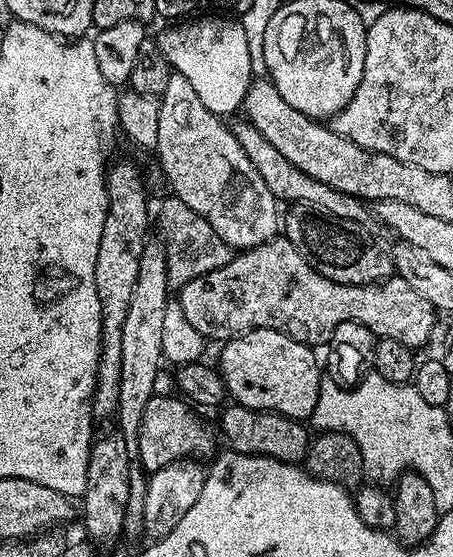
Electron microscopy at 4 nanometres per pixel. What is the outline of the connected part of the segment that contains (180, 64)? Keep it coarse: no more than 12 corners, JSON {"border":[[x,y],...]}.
{"border":[[191,17],[157,36],[174,74],[214,115],[253,82],[235,17]]}

